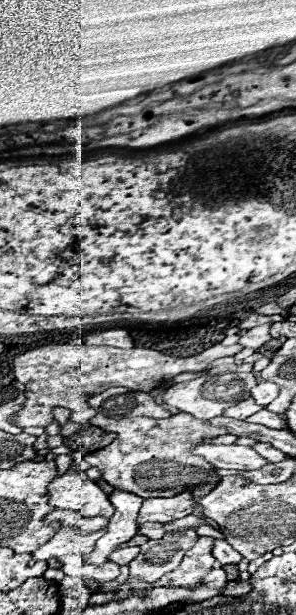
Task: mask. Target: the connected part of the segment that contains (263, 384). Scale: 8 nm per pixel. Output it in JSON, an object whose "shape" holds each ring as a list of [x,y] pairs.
{"shape":[[[259,381],[257,387],[251,391],[251,397],[261,405],[267,407],[279,395],[279,385],[273,381]]]}

